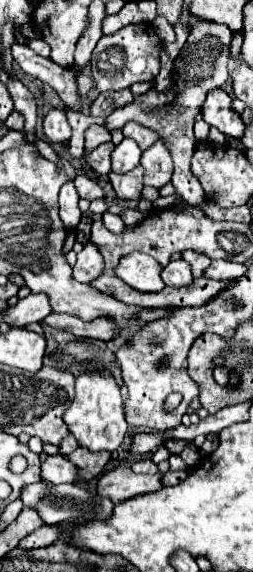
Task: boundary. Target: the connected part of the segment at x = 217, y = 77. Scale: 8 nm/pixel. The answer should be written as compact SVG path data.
M195 19L191 25L191 33L189 33L189 45L183 47L181 55L175 61L175 83L167 93L157 93L155 89L151 89L145 95L139 95L133 103L121 107L119 111L113 111L107 117L107 129L123 129L123 125L127 121L135 121L143 127L149 127L153 131L157 131L163 139L163 143L167 145L173 163L175 163L175 171L173 171L173 179L171 183L175 185L177 193L181 195L181 199L187 205L201 205L205 201L205 191L201 187L201 183L191 175L191 157L193 151L197 147L197 139L193 135L193 119L195 115L201 111L201 103L205 101L205 95L213 89L219 89L227 79L229 79L229 43L233 39L233 33L229 31L229 27L217 25L217 23L207 23L201 19Z

